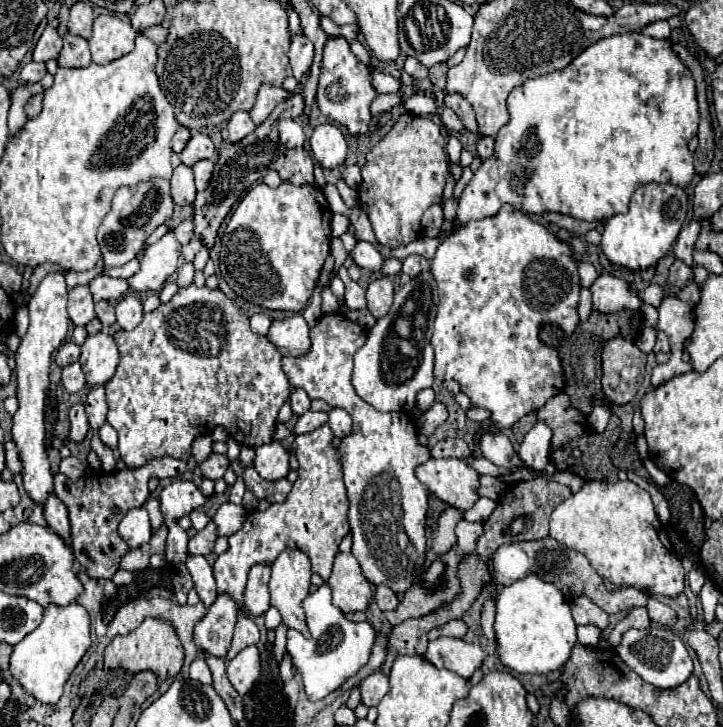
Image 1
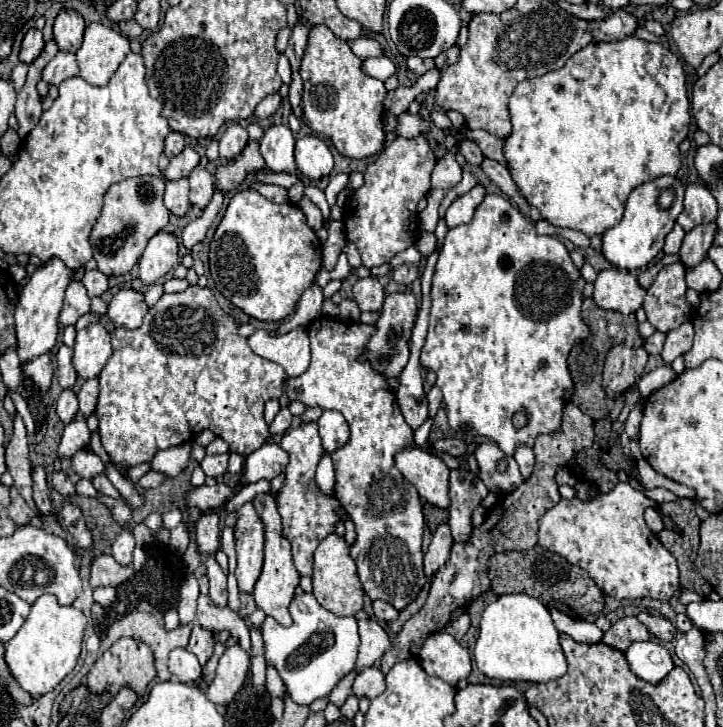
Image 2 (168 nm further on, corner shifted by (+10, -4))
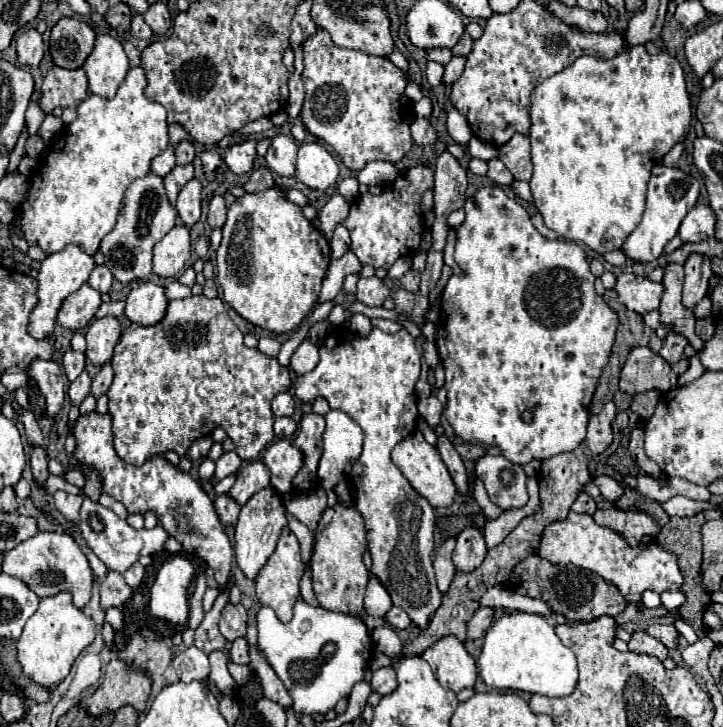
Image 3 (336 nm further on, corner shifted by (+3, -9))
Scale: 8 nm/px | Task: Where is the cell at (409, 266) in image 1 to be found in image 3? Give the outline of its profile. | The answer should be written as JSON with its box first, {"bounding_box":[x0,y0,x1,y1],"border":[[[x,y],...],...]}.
{"bounding_box":[400,269,420,293],"border":[[[410,269],[410,271],[400,279],[400,283],[402,283],[402,287],[404,287],[404,289],[408,289],[408,291],[416,293],[416,291],[418,291],[418,287],[420,287],[420,273],[418,273],[418,271],[414,271],[414,269]]]}

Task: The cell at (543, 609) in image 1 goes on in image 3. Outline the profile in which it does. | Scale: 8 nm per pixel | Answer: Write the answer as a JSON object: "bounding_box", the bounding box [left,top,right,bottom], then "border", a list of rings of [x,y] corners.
{"bounding_box":[478,613,578,697],"border":[[[504,613],[484,635],[478,669],[488,687],[540,693],[546,697],[566,697],[578,683],[578,667],[572,649],[564,647],[554,627],[542,615]]]}

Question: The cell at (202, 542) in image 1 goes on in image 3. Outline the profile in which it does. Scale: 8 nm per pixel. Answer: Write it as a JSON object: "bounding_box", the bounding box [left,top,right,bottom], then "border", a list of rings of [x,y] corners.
{"bounding_box":[214,495,240,527],"border":[[[220,495],[220,497],[214,501],[214,509],[216,509],[216,515],[218,515],[218,519],[220,519],[220,523],[222,523],[224,527],[234,525],[234,523],[238,521],[240,505],[236,505],[236,501],[232,501],[232,497]]]}

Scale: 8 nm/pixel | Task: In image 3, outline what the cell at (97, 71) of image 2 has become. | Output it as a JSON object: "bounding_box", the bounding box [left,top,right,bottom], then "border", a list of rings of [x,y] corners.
{"bounding_box":[84,33,130,99],"border":[[[104,33],[96,37],[94,51],[84,63],[84,71],[88,75],[88,91],[112,99],[124,81],[126,71],[130,69],[130,61],[118,39]]]}

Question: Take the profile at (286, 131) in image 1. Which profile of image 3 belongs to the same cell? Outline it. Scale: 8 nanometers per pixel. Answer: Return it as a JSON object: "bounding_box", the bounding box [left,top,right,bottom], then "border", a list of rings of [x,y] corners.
{"bounding_box":[264,135,298,177],"border":[[[276,135],[276,137],[272,137],[270,149],[264,159],[272,173],[276,173],[280,177],[294,177],[296,153],[298,153],[298,143],[292,135]]]}

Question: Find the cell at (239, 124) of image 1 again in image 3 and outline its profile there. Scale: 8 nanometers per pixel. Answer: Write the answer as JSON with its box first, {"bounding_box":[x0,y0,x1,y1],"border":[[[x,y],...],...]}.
{"bounding_box":[224,139,256,175],"border":[[[252,139],[230,145],[224,155],[224,163],[236,175],[248,173],[254,165],[254,159],[256,159],[256,141],[252,141]]]}

